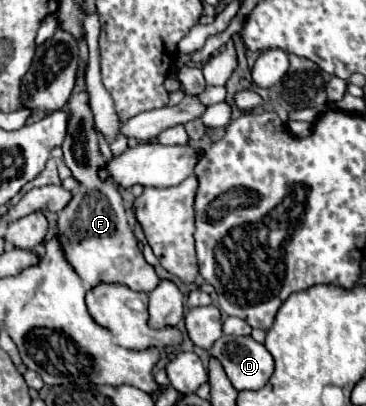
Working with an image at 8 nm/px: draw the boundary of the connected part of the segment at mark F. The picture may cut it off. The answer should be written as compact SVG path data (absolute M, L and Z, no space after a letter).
M79 63L77 83L69 97L69 125L63 141L63 157L65 165L71 169L71 177L79 181L79 187L73 191L71 201L59 213L57 231L61 235L61 245L65 255L77 275L83 279L85 287L91 289L97 283L123 283L133 291L153 291L157 287L155 269L143 259L143 253L137 247L135 235L127 223L125 207L121 193L111 177L101 179L97 169L105 165L105 159L99 151L99 139L95 129L93 111L89 107L89 91L85 85L85 63Z

